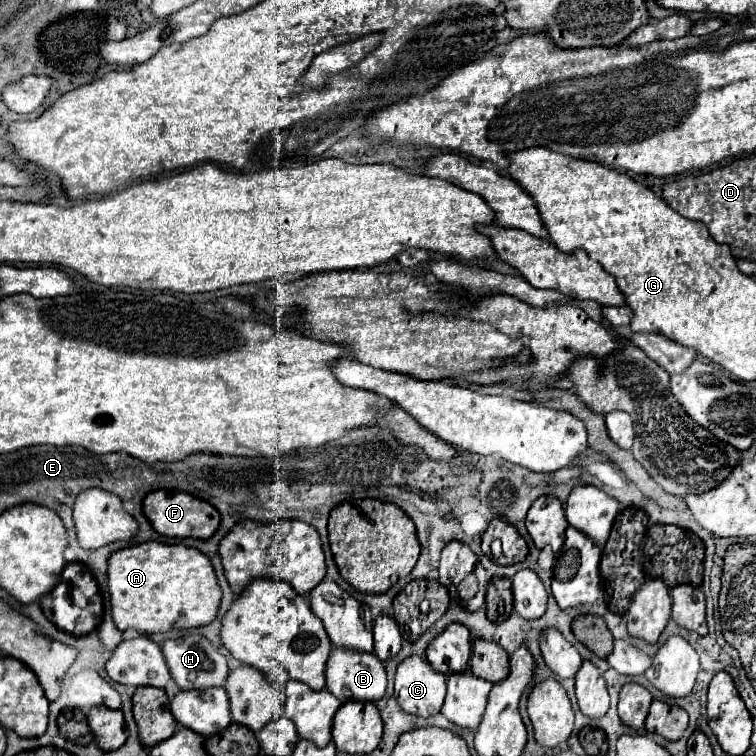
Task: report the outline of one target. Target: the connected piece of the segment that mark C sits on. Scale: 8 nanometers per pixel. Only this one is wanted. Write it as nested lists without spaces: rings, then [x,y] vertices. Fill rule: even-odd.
[[[408,657],[398,665],[394,699],[398,705],[416,717],[438,715],[444,705],[446,677],[430,669],[424,657]]]

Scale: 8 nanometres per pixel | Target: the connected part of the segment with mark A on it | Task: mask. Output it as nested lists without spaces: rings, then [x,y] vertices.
[[[156,541],[112,553],[108,559],[108,589],[116,627],[120,631],[132,627],[140,635],[204,627],[216,619],[222,599],[214,569],[204,553]]]

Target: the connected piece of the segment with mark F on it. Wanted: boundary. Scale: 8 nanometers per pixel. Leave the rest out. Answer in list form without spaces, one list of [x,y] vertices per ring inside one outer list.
[[[154,491],[154,493],[146,495],[144,513],[150,519],[152,527],[164,537],[178,537],[178,539],[192,537],[192,539],[206,541],[220,527],[220,513],[212,505],[208,505],[188,493],[180,493],[180,491]]]

